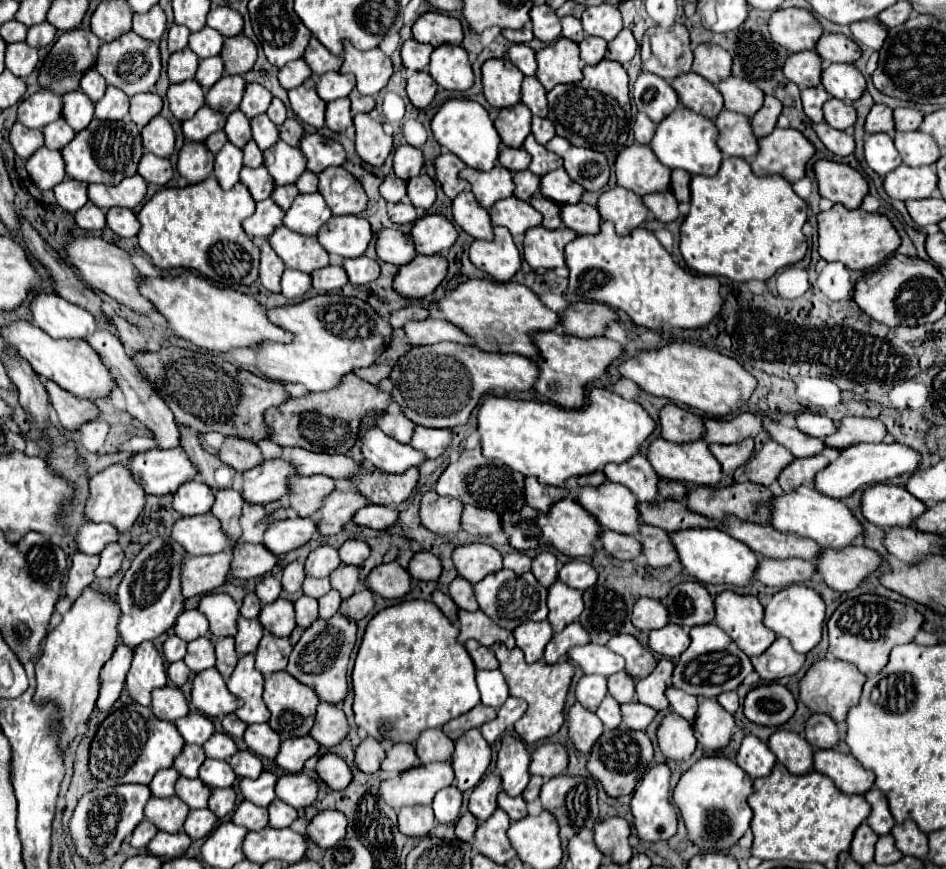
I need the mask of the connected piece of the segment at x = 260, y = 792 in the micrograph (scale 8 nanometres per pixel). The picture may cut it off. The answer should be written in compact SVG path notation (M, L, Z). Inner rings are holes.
M262 771L258 779L240 779L240 791L244 799L252 801L258 807L268 807L276 795L274 795L276 775L270 771Z

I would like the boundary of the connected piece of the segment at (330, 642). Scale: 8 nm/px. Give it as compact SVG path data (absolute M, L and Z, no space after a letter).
M336 613L328 621L318 619L302 633L300 641L294 645L286 671L290 671L290 675L298 679L302 685L312 687L320 701L336 705L344 701L348 693L346 667L348 667L348 659L350 659L354 643L356 643L356 623L354 621L348 621L340 613Z

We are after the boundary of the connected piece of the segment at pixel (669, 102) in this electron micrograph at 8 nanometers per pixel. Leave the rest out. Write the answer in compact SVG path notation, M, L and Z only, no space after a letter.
M642 71L634 83L634 103L638 111L646 113L654 123L660 123L676 109L678 95L666 79Z

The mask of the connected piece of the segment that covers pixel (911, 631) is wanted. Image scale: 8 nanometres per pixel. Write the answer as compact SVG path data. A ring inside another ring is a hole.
M860 595L854 599L846 599L844 603L840 603L840 607L828 621L828 637L830 637L828 651L836 659L856 665L858 671L864 675L866 673L876 675L882 667L886 667L888 655L896 645L914 641L914 635L918 633L922 621L924 619L916 609L884 597Z

